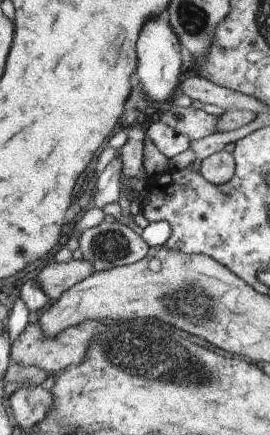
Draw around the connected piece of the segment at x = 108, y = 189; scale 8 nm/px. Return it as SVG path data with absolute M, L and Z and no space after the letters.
M120 156L111 160L107 167L101 171L96 188L91 200L92 205L104 208L107 204L119 202L122 173L122 162Z

